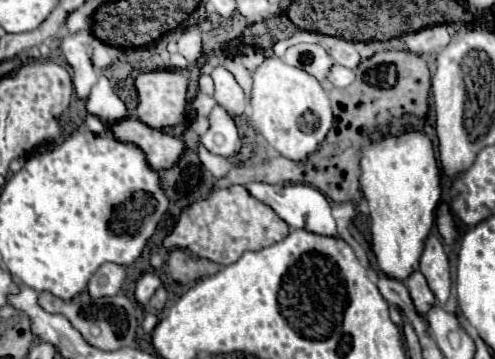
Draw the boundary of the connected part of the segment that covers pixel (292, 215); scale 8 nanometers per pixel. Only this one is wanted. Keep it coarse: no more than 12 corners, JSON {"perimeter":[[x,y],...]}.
{"perimeter":[[246,184],[290,228],[338,234],[326,196],[308,184]]}

